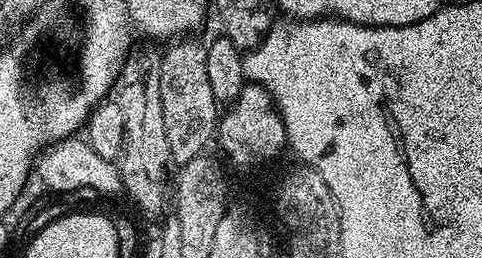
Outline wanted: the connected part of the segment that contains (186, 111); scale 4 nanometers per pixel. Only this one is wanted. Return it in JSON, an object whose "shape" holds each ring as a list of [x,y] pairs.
{"shape":[[[187,36],[175,40],[157,62],[157,73],[161,84],[161,108],[165,112],[165,137],[169,140],[171,161],[182,164],[200,157],[207,145],[212,145],[217,134],[221,117],[220,103],[213,96],[209,84],[209,71],[205,69],[207,46],[194,42],[194,37]]]}

